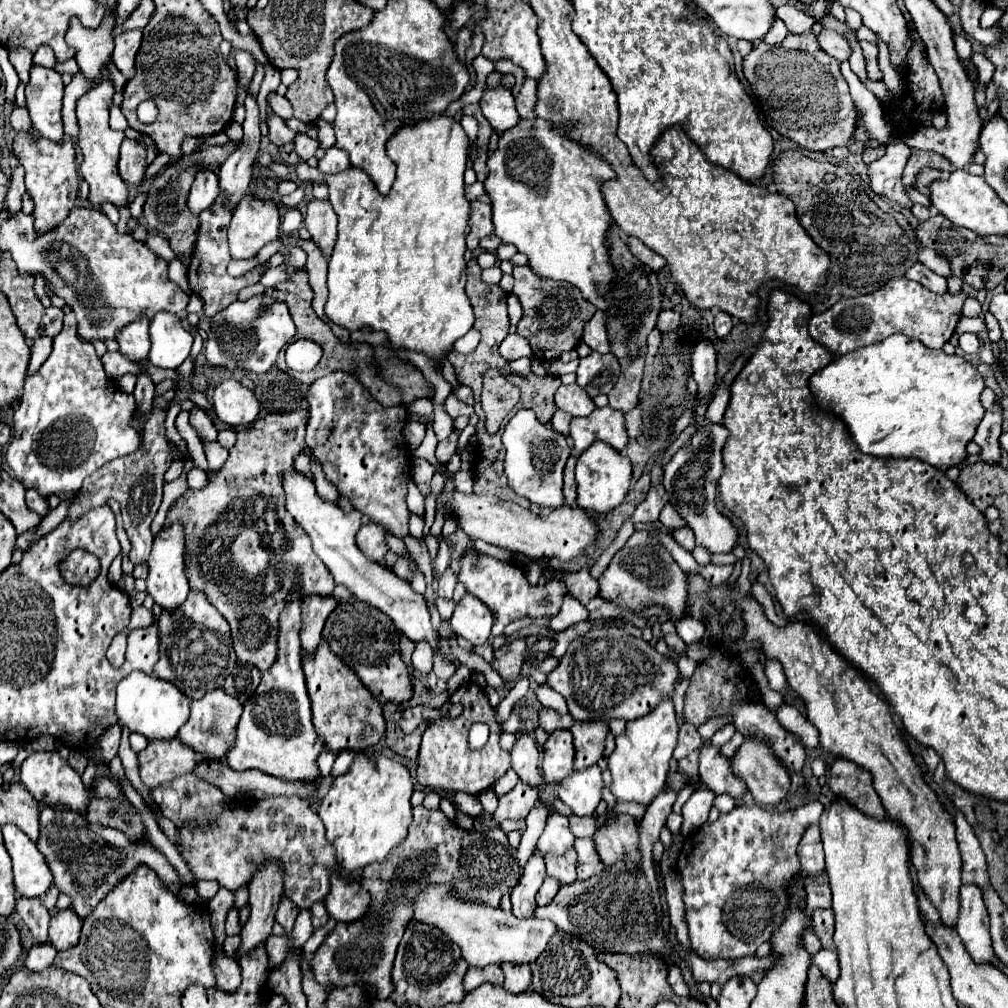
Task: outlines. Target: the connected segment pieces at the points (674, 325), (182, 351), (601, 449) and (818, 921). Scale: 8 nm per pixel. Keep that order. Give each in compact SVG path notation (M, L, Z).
M663 310L657 318L657 328L665 334L669 330L677 330L679 328L679 314L673 310Z
M167 310L155 314L149 326L149 362L159 368L177 368L191 352L193 336L183 328L181 318Z
M595 440L577 460L577 504L589 512L609 512L625 500L631 482L631 462L613 446Z
M819 908L813 912L813 932L821 940L823 948L833 948L833 910L831 908Z

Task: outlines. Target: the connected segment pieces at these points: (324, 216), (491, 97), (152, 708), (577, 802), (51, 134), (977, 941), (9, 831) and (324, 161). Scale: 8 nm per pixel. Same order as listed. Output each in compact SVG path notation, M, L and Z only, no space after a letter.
M313 198L307 204L305 226L311 234L311 240L319 246L319 250L325 254L325 258L329 258L335 238L337 238L337 214L333 212L331 202Z
M491 72L487 76L487 84L479 102L483 116L499 134L507 128L513 128L519 122L519 114L515 110L515 100L511 96L511 90L503 88L501 80L503 80L501 72Z
M141 670L131 672L117 684L117 716L123 728L143 734L147 740L175 738L179 728L189 718L189 698L181 694L171 682L165 682L153 674Z
M591 766L581 772L573 772L571 776L559 782L559 798L577 814L577 816L591 816L601 800L601 768Z
M33 64L31 78L25 88L27 108L33 120L33 128L49 140L63 138L61 122L61 98L63 98L63 80L55 68L45 68Z
M973 884L961 886L961 912L955 930L977 964L995 964L997 956L989 934L989 912L983 904L981 890Z
M3 826L5 848L13 860L13 884L21 896L43 896L51 884L51 870L33 842L17 826Z
M331 146L329 150L325 150L325 156L319 160L319 170L323 174L337 174L345 168L349 168L351 162L349 162L349 154L337 146Z

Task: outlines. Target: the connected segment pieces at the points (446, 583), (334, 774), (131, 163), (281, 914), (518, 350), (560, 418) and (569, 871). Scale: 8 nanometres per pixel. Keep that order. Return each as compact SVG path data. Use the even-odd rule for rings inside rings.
M449 568L441 578L439 578L439 588L437 588L437 596L445 598L445 600L453 600L453 590L455 590L455 582L457 576L453 574L453 570Z
M349 750L339 752L339 754L337 754L337 760L335 760L335 764L333 764L333 770L331 770L331 774L329 774L329 778L333 780L333 778L339 778L341 774L345 774L345 772L351 768L355 756L357 756L357 752L349 752Z
M125 138L121 144L121 156L119 156L119 174L127 184L141 184L145 178L145 148L135 142Z
M285 894L281 896L281 902L279 902L279 908L277 908L277 922L287 930L287 934L291 934L291 928L293 928L293 922L299 914L299 906L295 902L291 902Z
M509 334L509 336L501 342L501 346L499 346L499 354L501 354L507 362L517 360L517 358L523 358L523 356L527 356L527 358L533 356L529 342L527 342L525 338L521 338L521 334Z
M557 410L557 412L553 414L553 418L551 418L551 426L553 426L555 430L561 430L561 434L567 434L567 432L569 432L569 420L571 420L569 414L565 414L563 410Z
M569 850L569 854L563 854L563 856L545 856L545 864L547 864L547 876L559 880L561 884L571 884L577 880L575 850Z

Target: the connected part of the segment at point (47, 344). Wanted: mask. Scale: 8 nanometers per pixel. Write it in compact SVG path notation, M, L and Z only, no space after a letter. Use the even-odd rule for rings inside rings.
M41 336L31 342L31 358L29 358L29 366L27 366L27 376L35 374L43 366L43 362L52 352L52 347L53 338L49 338L49 336Z

